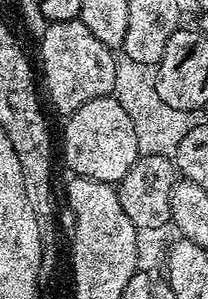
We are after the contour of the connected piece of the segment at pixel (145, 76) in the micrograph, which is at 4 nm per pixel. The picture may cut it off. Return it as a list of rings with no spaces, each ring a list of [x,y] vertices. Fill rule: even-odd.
[[[123,53],[117,54],[112,95],[118,101],[118,105],[126,109],[130,121],[134,121],[134,137],[138,137],[141,155],[167,159],[175,157],[178,145],[182,145],[182,137],[186,137],[190,126],[186,121],[188,115],[182,109],[173,109],[171,105],[166,105],[166,101],[158,97],[155,66],[142,65],[142,61],[134,61],[134,57]]]

